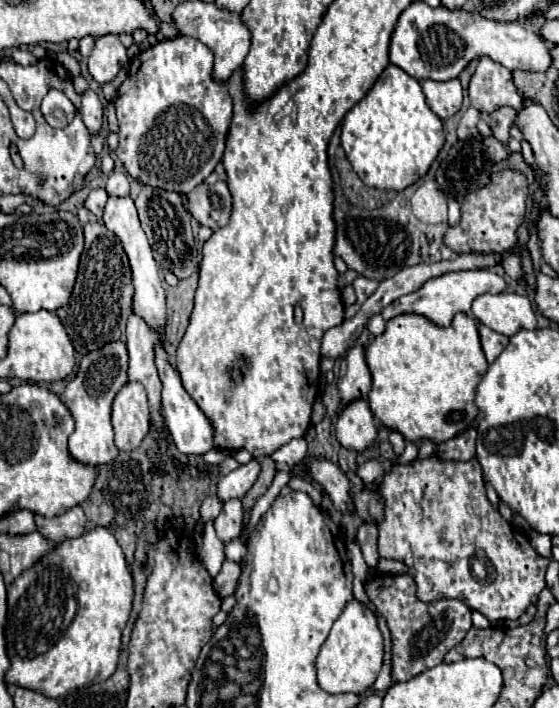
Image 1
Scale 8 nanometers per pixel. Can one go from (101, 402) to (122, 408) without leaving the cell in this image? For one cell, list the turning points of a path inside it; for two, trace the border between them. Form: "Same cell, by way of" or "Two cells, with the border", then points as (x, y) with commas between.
Two cells, with the border (119, 451), (115, 443), (115, 434), (111, 423), (112, 404), (118, 392), (129, 381)

